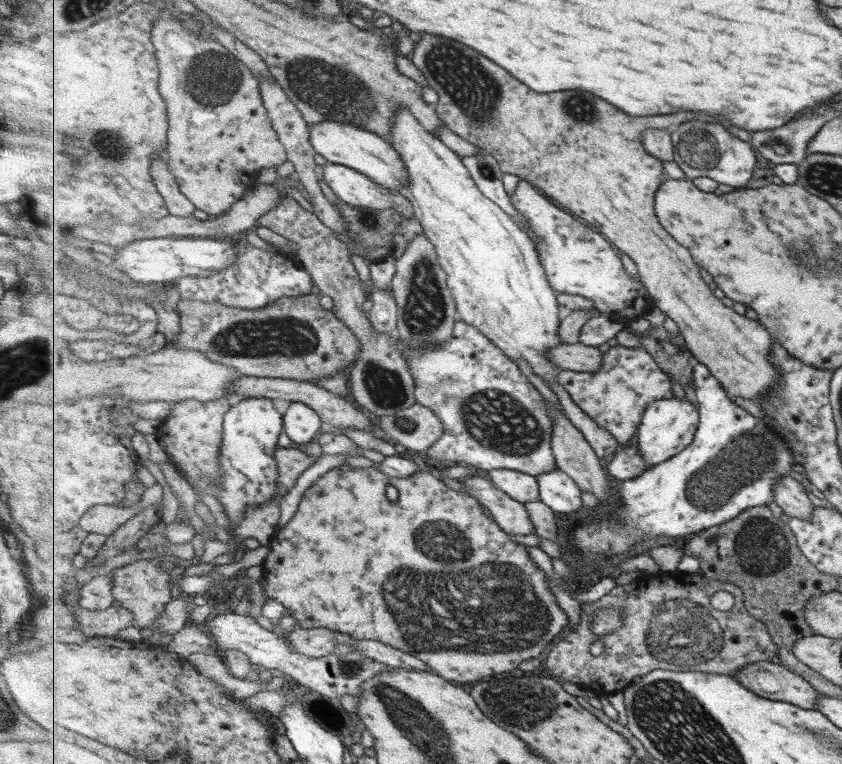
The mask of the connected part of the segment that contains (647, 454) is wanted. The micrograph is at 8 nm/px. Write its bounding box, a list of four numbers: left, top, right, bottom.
[636,397,699,469]

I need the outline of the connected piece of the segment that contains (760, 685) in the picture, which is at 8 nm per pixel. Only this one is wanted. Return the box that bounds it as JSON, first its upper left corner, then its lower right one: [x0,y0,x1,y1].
[735,661,819,709]

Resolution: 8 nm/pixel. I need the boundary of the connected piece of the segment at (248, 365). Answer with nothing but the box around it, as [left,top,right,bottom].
[175,293,360,382]

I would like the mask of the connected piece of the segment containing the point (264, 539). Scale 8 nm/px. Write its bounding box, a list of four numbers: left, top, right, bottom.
[233,498,281,547]

